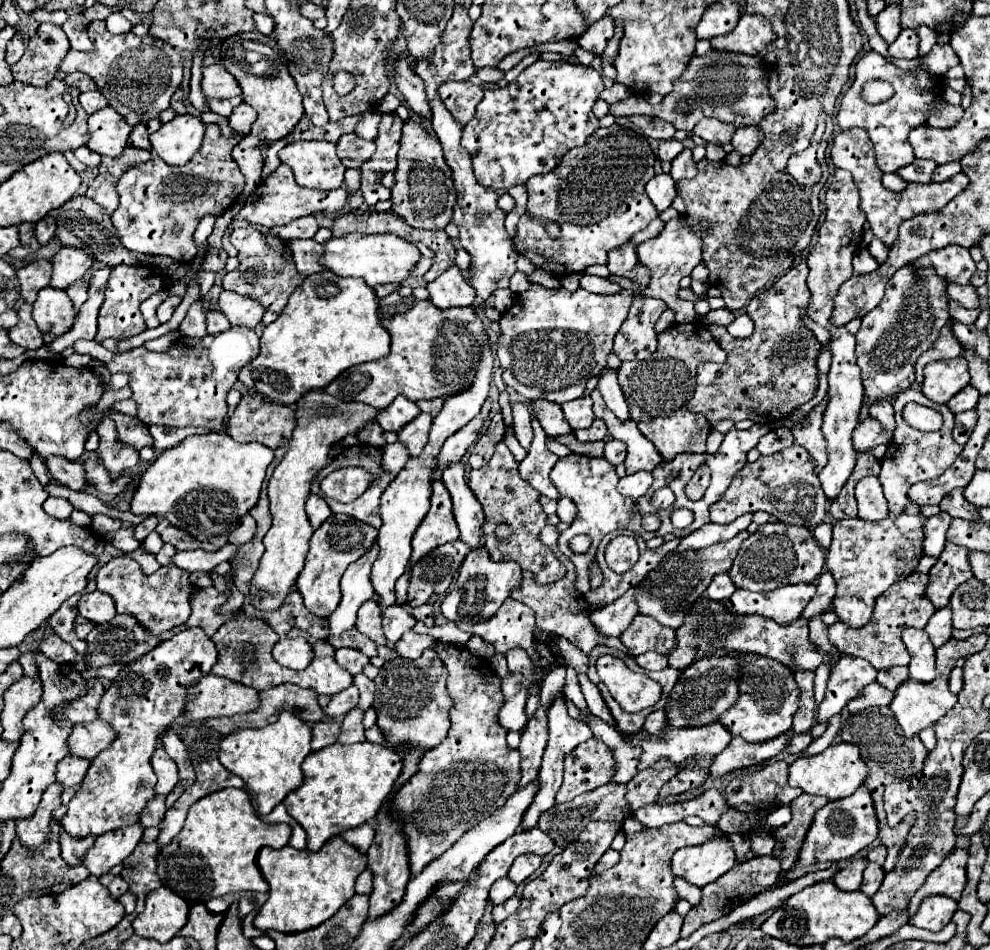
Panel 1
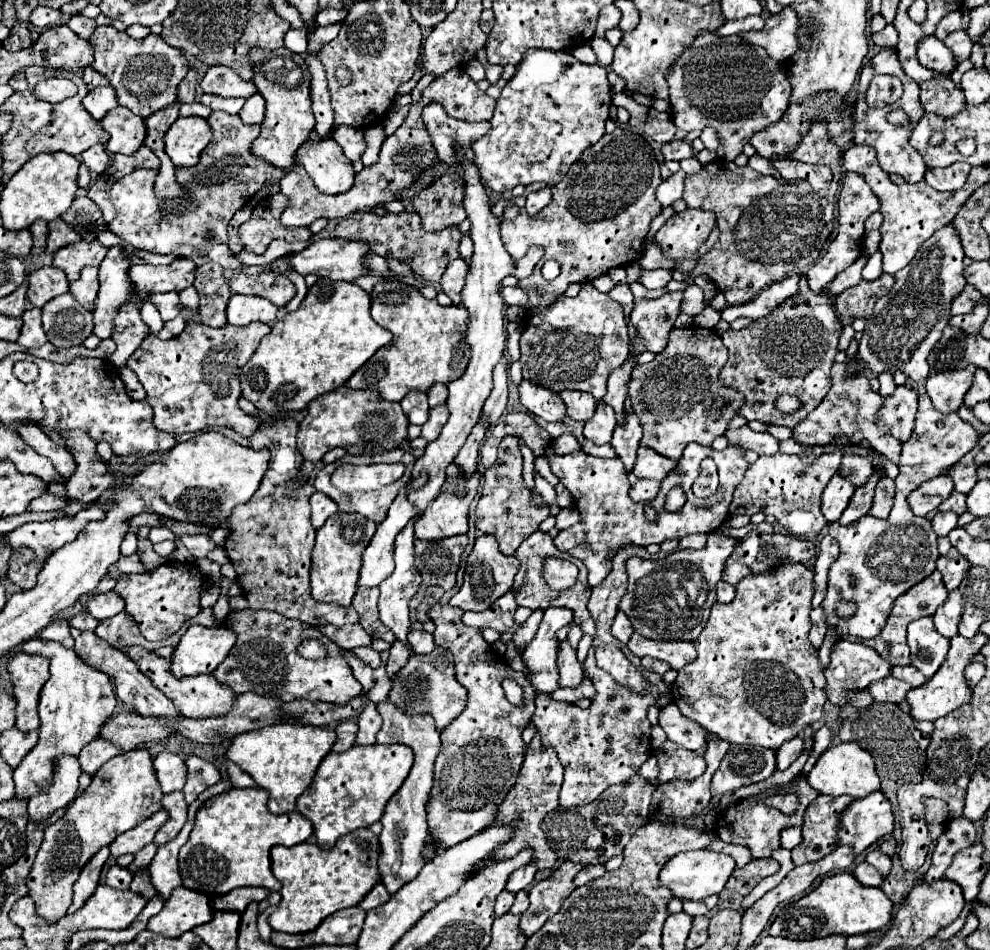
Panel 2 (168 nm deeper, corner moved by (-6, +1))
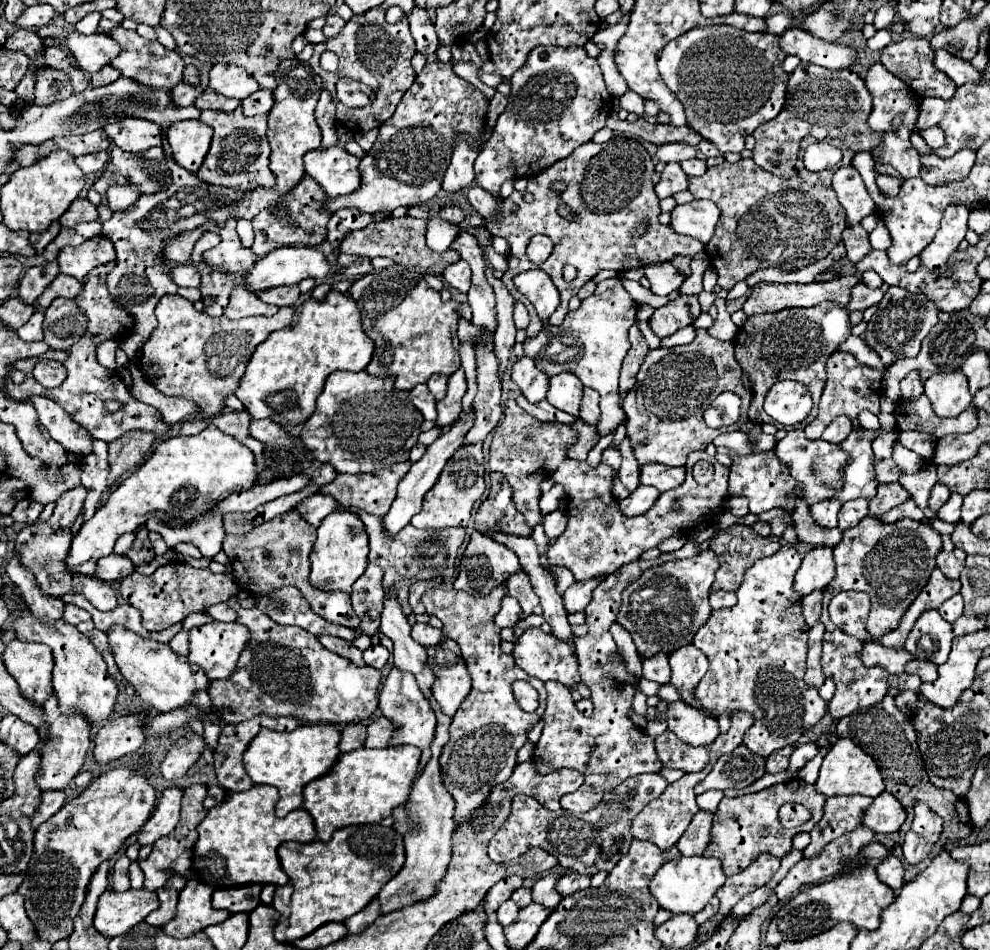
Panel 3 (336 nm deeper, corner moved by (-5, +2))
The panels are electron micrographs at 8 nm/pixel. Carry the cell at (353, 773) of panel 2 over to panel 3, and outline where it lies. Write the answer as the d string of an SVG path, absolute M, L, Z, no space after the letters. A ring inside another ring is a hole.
M396 745L384 749L360 747L352 753L342 753L330 773L310 781L304 787L304 809L316 823L320 841L330 841L336 829L348 825L378 823L390 817L392 809L406 803L418 769L420 751L414 745Z

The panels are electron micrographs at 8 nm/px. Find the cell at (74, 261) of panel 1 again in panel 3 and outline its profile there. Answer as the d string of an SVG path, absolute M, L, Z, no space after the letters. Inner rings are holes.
M92 237L78 247L64 247L56 257L60 273L72 275L80 283L86 281L92 267L110 263L114 259L116 259L116 251L110 239L106 237Z

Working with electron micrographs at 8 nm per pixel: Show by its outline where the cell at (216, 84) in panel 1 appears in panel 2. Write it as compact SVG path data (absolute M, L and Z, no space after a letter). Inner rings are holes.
M211 66L201 82L201 88L203 88L203 92L217 94L223 98L249 98L257 92L253 82L241 80L227 66Z

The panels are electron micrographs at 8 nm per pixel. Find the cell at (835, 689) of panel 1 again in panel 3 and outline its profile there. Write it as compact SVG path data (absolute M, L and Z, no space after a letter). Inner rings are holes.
M820 747L820 749L818 749L818 755L800 769L798 775L800 775L806 783L816 783L816 779L818 779L818 769L820 769L820 763L822 763L822 759L826 757L826 753L828 753L828 749L826 749L826 747Z

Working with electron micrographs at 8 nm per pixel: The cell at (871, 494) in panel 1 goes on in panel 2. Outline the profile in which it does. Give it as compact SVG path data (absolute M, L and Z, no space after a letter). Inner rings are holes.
M887 476L881 478L877 482L873 508L869 510L869 514L875 516L875 518L885 518L893 508L893 496L895 496L895 482L891 478L887 478Z

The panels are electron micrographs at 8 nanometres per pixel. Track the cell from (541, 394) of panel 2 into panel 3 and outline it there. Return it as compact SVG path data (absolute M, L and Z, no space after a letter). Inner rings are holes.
M526 355L520 361L514 363L514 367L512 367L512 381L520 387L522 395L530 403L540 403L542 399L546 399L548 377L542 375L542 371L538 371L534 367L534 361L528 359Z

